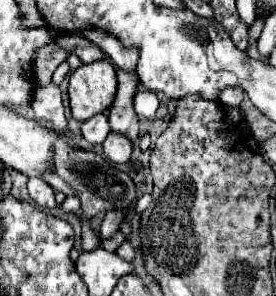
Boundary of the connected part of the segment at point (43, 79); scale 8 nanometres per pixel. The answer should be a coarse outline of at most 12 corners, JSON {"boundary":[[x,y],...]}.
{"boundary":[[55,42],[35,50],[33,70],[41,86],[69,56]]}

